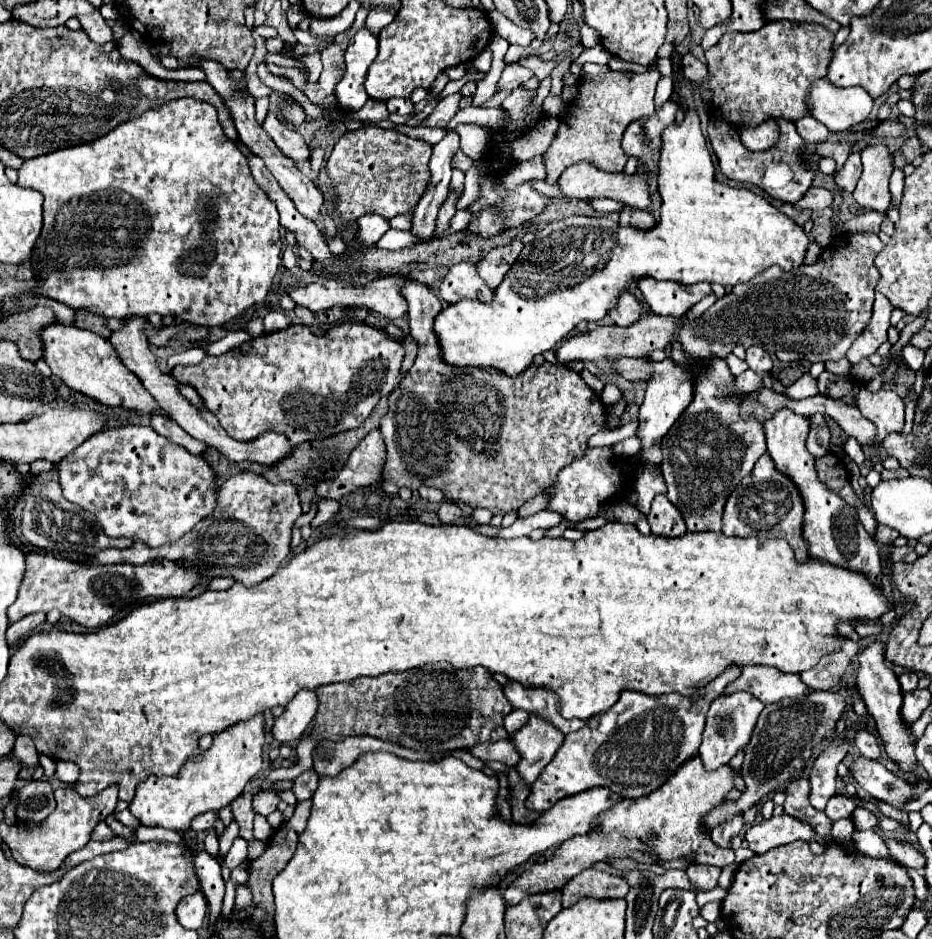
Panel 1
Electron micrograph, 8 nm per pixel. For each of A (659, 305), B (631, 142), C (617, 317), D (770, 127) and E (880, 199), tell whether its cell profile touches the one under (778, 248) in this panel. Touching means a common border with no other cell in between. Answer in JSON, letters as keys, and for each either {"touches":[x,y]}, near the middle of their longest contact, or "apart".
{"A":{"touches":[674,281]},"B":{"touches":[660,145]},"C":{"touches":[617,303]},"D":"apart","E":"apart"}

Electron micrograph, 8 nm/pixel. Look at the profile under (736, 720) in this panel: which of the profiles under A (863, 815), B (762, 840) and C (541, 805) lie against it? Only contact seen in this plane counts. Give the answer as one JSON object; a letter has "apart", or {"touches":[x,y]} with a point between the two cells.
{"A":"apart","B":"apart","C":{"touches":[705,722]}}

